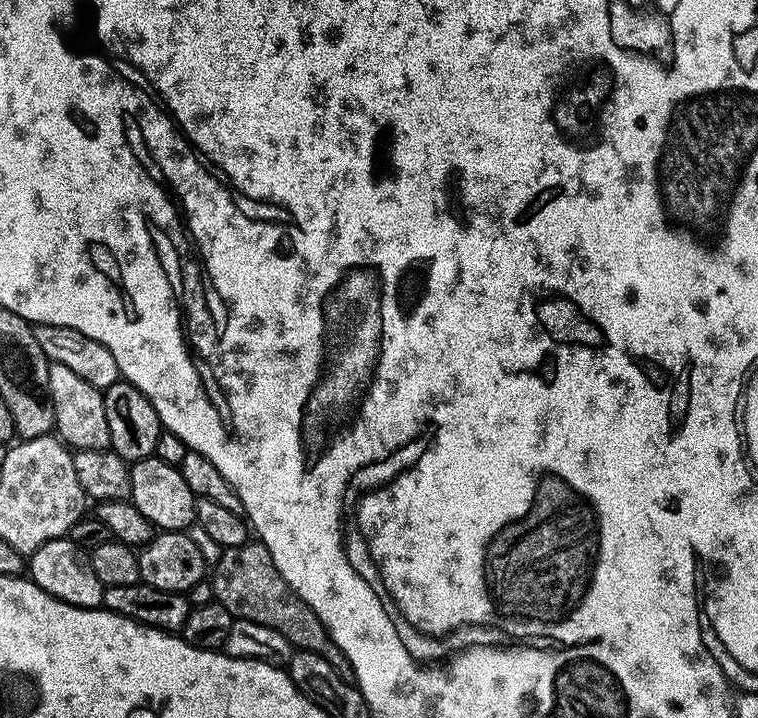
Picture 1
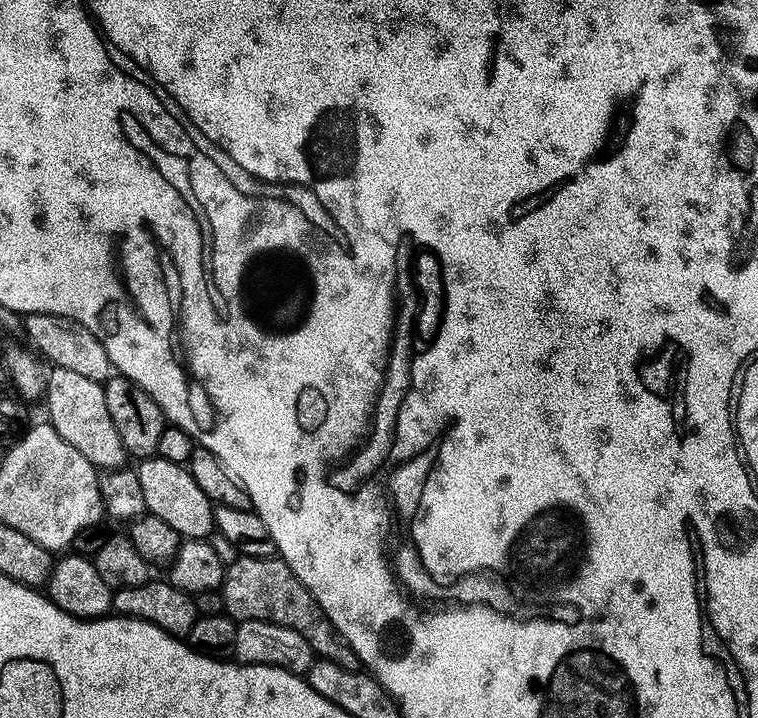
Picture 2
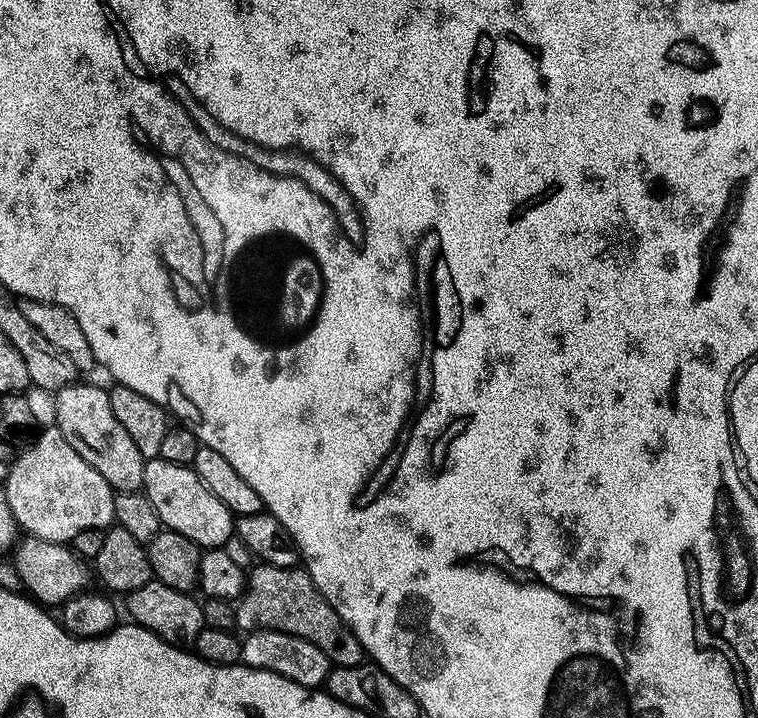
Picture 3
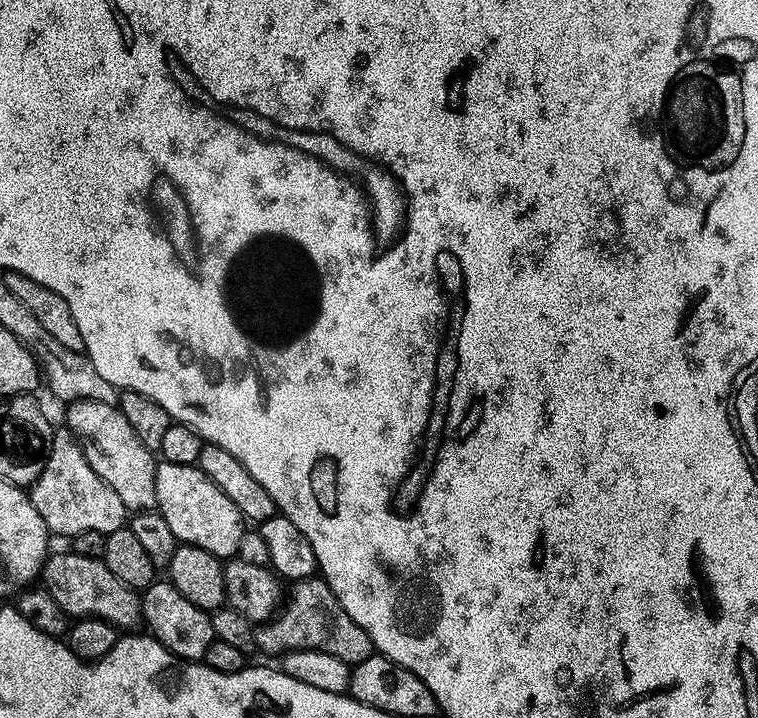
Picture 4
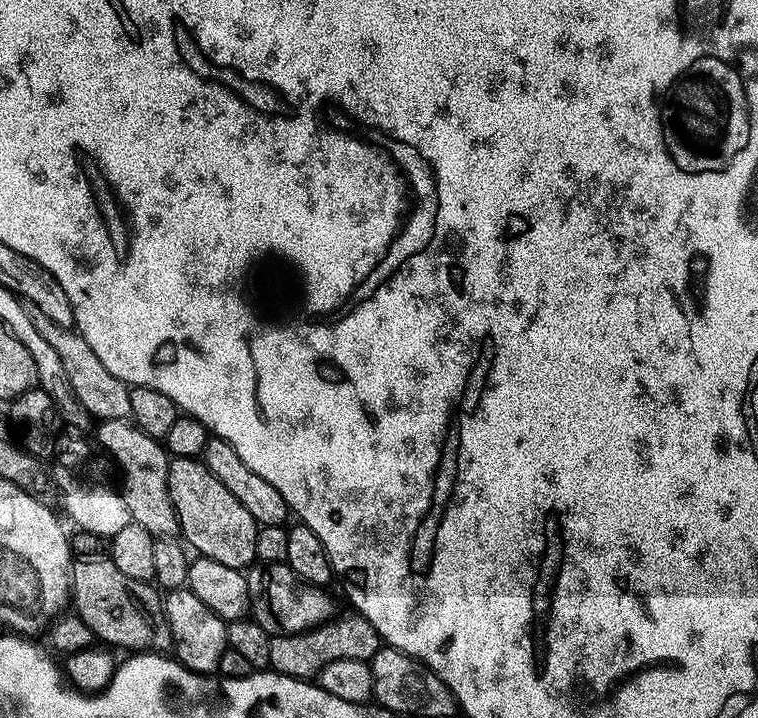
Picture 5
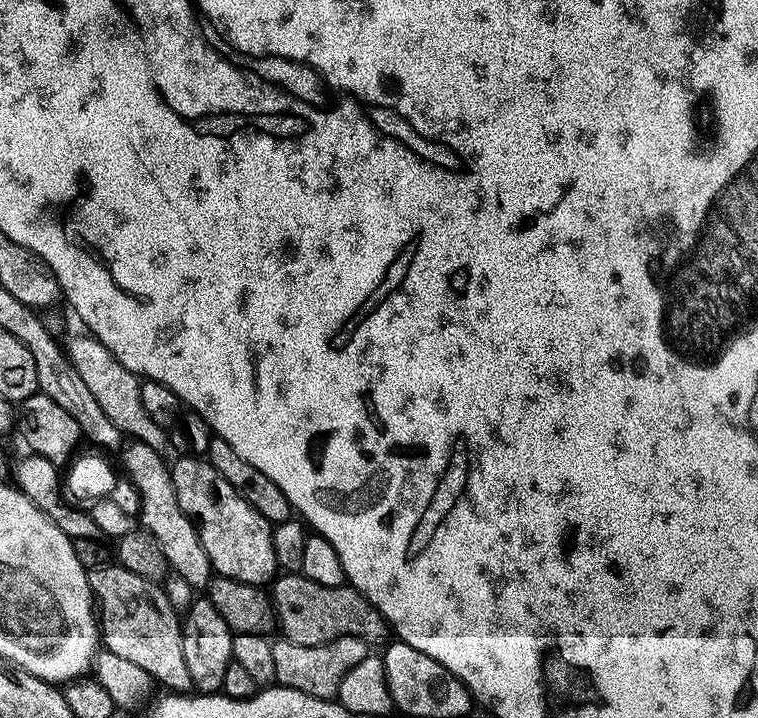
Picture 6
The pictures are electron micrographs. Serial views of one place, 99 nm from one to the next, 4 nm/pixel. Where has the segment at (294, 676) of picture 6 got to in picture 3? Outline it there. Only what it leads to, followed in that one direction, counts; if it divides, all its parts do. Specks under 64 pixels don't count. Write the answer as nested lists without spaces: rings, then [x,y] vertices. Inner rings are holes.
[[[263,562],[247,573],[246,587],[239,600],[235,601],[236,628],[241,633],[256,632],[259,628],[277,628],[286,634],[294,634],[298,638],[306,638],[306,642],[314,642],[322,654],[335,667],[358,666],[365,663],[366,653],[362,642],[342,622],[342,618],[326,602],[326,598],[312,584],[307,568],[297,566],[283,568]]]

